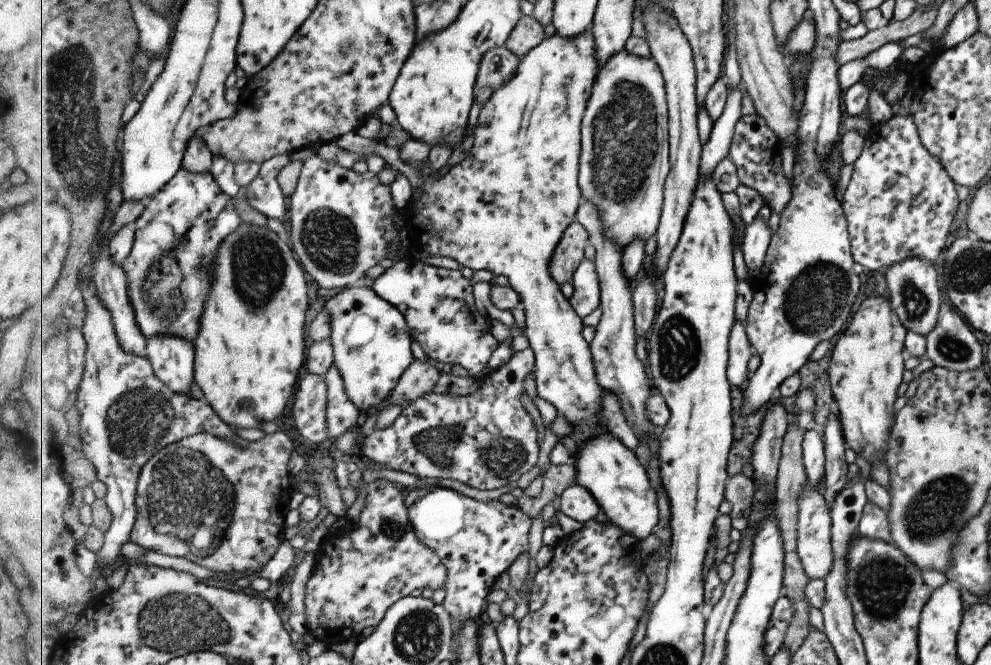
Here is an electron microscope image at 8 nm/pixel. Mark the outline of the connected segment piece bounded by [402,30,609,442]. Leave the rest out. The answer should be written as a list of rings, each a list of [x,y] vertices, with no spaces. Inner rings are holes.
[[[593,30],[574,37],[564,37],[557,32],[545,37],[539,46],[520,57],[515,76],[493,91],[480,109],[474,138],[470,142],[472,153],[438,180],[433,180],[438,173],[427,162],[415,165],[423,174],[421,196],[413,210],[410,207],[406,210],[402,223],[409,232],[410,244],[423,254],[450,257],[474,271],[486,270],[502,275],[505,282],[518,291],[525,314],[523,334],[536,354],[537,394],[574,426],[574,438],[578,442],[585,442],[599,433],[609,433],[600,418],[603,393],[606,392],[598,383],[590,342],[582,333],[583,320],[570,299],[563,296],[560,284],[550,272],[550,264],[559,241],[583,202],[578,181],[582,120],[599,71]]]

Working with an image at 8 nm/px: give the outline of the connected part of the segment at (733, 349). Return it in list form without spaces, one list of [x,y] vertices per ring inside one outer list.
[[[736,320],[730,334],[730,362],[728,378],[730,383],[743,388],[751,376],[749,361],[757,352],[752,346],[745,322]]]

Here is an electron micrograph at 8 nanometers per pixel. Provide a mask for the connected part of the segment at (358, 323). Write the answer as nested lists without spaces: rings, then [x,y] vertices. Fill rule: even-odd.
[[[360,282],[354,286],[340,289],[336,295],[329,297],[324,303],[323,310],[325,308],[331,317],[332,333],[329,341],[334,346],[334,364],[338,366],[343,377],[348,397],[360,411],[379,406],[385,398],[391,398],[394,388],[402,380],[406,370],[415,362],[413,348],[411,348],[414,337],[406,321],[406,315],[387,299],[378,295],[373,286],[367,287]]]

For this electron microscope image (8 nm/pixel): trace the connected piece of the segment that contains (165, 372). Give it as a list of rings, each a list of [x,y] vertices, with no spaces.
[[[158,334],[147,341],[146,358],[154,366],[155,374],[175,392],[190,397],[191,384],[195,383],[195,347],[191,339]]]

